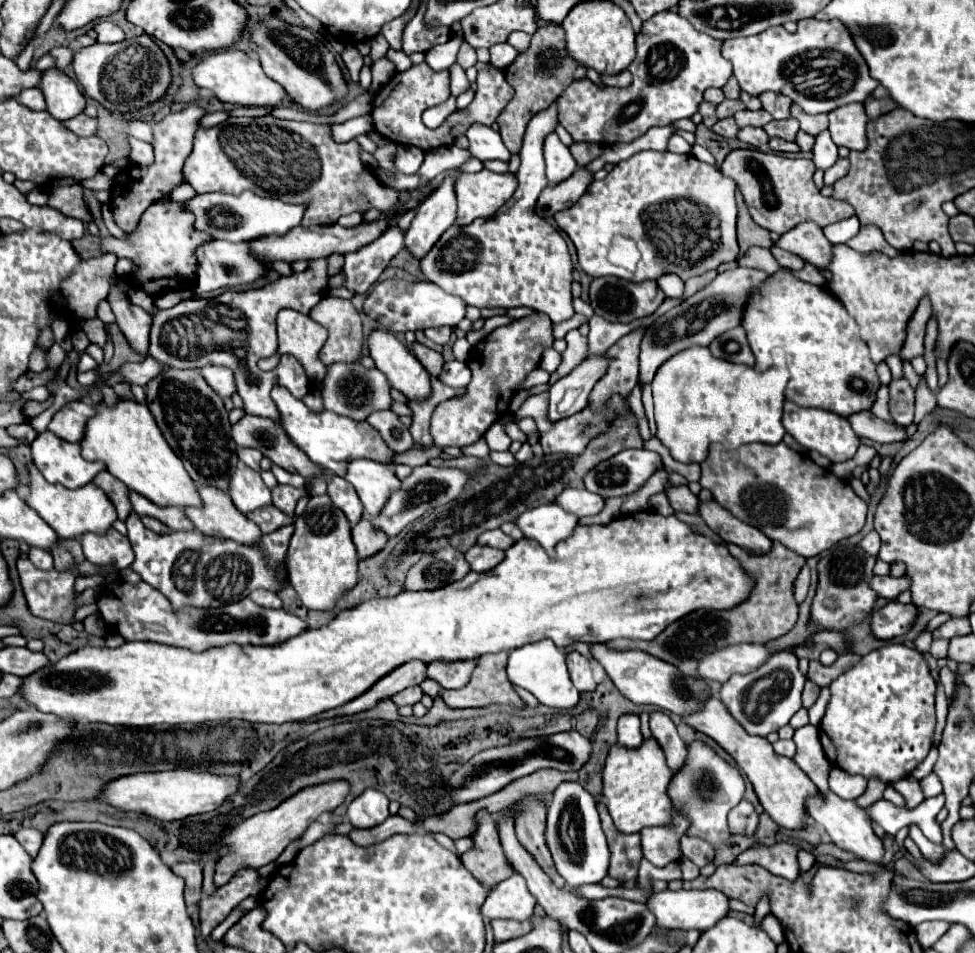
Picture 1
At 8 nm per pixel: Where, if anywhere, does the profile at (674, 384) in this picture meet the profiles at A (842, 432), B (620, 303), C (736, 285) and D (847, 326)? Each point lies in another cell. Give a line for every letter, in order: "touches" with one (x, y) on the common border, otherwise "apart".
A: touches (782, 417)
B: apart
C: touches (673, 355)
D: touches (787, 382)

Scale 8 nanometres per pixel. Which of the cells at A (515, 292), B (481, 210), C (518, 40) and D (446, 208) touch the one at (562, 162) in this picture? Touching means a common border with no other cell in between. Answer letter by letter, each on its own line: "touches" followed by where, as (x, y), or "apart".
A: touches (544, 157)
B: apart
C: apart
D: apart

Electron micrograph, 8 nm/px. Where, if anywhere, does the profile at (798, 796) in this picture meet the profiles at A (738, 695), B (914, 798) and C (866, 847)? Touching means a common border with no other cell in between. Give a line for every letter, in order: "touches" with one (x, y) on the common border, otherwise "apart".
A: touches (737, 721)
B: apart
C: touches (806, 805)

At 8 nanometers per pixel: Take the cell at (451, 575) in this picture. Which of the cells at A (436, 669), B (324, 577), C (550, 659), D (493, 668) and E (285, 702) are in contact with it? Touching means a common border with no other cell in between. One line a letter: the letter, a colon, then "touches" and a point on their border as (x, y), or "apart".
A: apart
B: apart
C: apart
D: apart
E: touches (438, 587)

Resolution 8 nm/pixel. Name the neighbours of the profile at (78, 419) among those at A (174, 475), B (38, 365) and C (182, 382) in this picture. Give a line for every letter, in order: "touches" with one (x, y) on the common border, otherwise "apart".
A: touches (87, 424)
B: apart
C: apart

